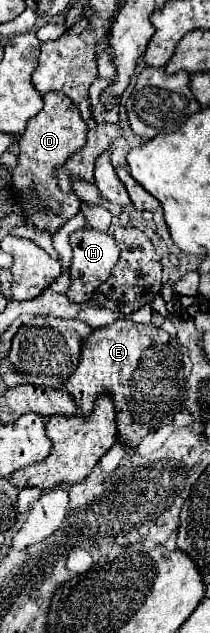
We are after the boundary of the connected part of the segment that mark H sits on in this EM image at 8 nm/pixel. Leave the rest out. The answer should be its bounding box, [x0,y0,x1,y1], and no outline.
[67,228,119,304]

